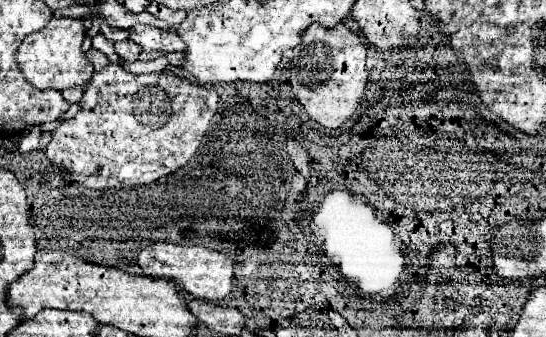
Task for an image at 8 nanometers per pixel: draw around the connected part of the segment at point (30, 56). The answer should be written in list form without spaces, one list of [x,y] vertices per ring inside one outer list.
[[[51,18],[43,30],[29,34],[17,50],[17,62],[25,80],[31,82],[37,90],[65,90],[75,86],[87,86],[93,74],[93,64],[89,64],[87,56],[81,50],[83,38],[83,20]]]

